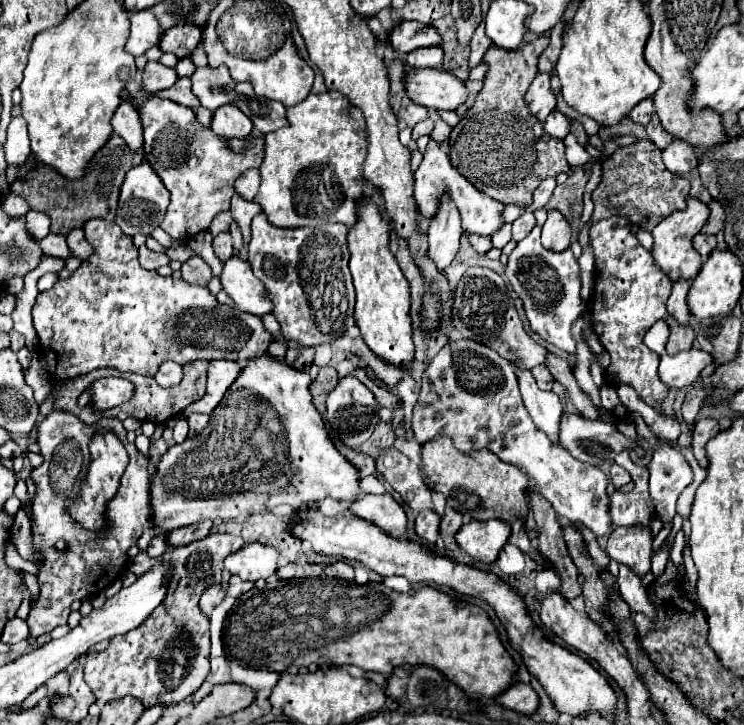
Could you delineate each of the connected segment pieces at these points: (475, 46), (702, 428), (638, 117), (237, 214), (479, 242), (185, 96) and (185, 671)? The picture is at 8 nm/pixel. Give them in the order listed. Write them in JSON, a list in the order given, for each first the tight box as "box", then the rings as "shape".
[{"box":[470,25,492,67],"shape":[[[480,25],[480,27],[474,31],[474,37],[472,37],[470,67],[476,67],[476,65],[482,61],[486,49],[490,49],[490,45],[492,45],[492,41],[486,37],[486,33],[484,33],[484,25]]]},{"box":[692,419,720,469],"shape":[[[698,419],[696,423],[696,431],[694,431],[694,441],[692,441],[692,449],[694,455],[700,463],[702,469],[708,467],[708,457],[706,457],[706,441],[716,437],[716,433],[720,433],[720,425],[716,419]]]},{"box":[628,99,654,125],"shape":[[[644,99],[640,101],[640,105],[636,105],[636,109],[632,109],[632,113],[628,113],[628,117],[640,125],[648,125],[648,121],[654,115],[654,105],[652,99]]]},{"box":[230,195,262,260],"shape":[[[234,195],[232,197],[232,207],[230,207],[230,213],[232,213],[232,219],[238,223],[242,235],[244,235],[244,249],[239,251],[239,257],[242,260],[247,260],[247,246],[250,241],[250,221],[254,215],[258,215],[262,209],[260,205],[256,205],[254,201],[244,201],[242,197]]]},{"box":[468,233,493,254],"shape":[[[468,233],[468,239],[473,249],[480,254],[486,254],[493,247],[490,237],[487,236]]]},{"box":[156,77,200,109],"shape":[[[188,77],[178,79],[176,85],[172,85],[170,89],[160,91],[160,93],[156,93],[156,95],[160,95],[160,99],[170,99],[170,101],[180,103],[180,105],[186,105],[186,107],[190,107],[190,109],[196,109],[196,107],[200,105],[198,97],[196,97],[196,95],[192,93],[192,89],[190,89],[190,79],[188,79]]]},{"box":[84,533,242,709],"shape":[[[216,533],[184,547],[166,549],[166,553],[156,559],[146,553],[138,553],[128,559],[128,569],[136,577],[144,575],[152,565],[160,565],[160,561],[168,561],[168,565],[172,565],[172,577],[164,601],[152,611],[152,617],[148,617],[144,625],[128,631],[126,635],[112,637],[108,647],[100,653],[88,651],[84,675],[98,701],[108,703],[132,695],[148,709],[154,705],[180,703],[198,691],[210,673],[210,619],[200,613],[198,601],[210,583],[214,585],[220,581],[224,559],[242,547],[242,537]]]}]

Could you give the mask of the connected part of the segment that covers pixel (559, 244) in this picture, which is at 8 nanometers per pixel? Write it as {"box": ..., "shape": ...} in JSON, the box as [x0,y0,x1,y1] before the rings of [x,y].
{"box":[542,211,570,251],"shape":[[[548,211],[548,219],[542,227],[542,245],[552,251],[570,247],[570,223],[558,211]]]}

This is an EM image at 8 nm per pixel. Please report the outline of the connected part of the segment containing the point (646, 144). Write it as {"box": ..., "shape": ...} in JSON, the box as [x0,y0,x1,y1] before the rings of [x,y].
{"box":[592,139,690,231],"shape":[[[640,139],[634,145],[620,147],[614,155],[602,161],[602,181],[592,193],[592,223],[612,215],[624,215],[630,217],[630,221],[640,225],[642,229],[652,231],[670,213],[686,209],[690,181],[686,177],[670,173],[662,163],[660,153],[662,151],[652,141]]]}

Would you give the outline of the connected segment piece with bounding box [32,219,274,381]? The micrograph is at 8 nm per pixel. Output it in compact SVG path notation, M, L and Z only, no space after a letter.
M92 219L84 225L84 231L94 247L94 255L68 279L60 279L50 291L40 293L32 309L34 327L40 337L38 347L40 351L50 351L46 355L46 365L56 381L72 379L100 367L116 367L122 373L154 375L168 359L180 365L194 359L232 359L242 363L266 353L274 337L264 329L260 317L218 303L208 287L188 285L184 279L176 281L172 277L160 277L156 271L142 269L132 239L124 235L114 221Z

